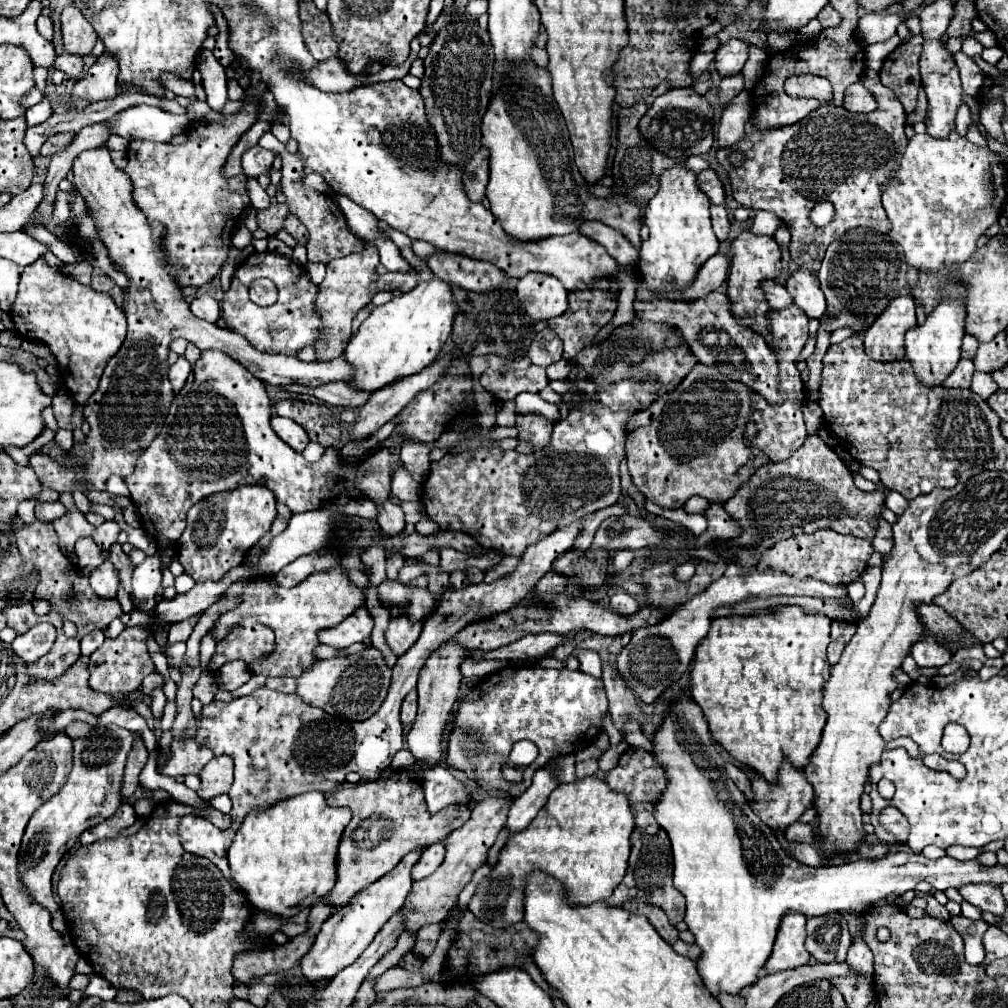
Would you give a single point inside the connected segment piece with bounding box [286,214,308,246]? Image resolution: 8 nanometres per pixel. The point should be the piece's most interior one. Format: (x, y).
(293, 227)

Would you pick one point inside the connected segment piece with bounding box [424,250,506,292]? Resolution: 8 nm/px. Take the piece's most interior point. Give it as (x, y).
(474, 275)

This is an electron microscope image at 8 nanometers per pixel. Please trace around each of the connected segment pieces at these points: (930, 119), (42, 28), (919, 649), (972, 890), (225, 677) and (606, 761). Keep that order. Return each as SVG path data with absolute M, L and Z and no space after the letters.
M932 40L924 42L924 52L920 58L920 74L924 82L924 90L928 94L928 112L926 112L926 132L934 138L946 138L956 128L956 112L962 104L962 88L960 88L960 76L958 66L954 62L954 56L946 52L944 40Z
M40 14L40 18L38 18L38 32L40 32L46 40L52 40L54 30L52 30L52 20L50 20L50 16Z
M922 638L920 642L914 644L912 648L912 658L920 668L930 668L930 666L944 666L952 660L954 650L946 650L946 646L938 646L934 638Z
M966 884L958 890L966 902L980 908L982 912L992 912L1002 916L1006 912L1006 902L998 886L992 884Z
M234 660L230 664L224 664L218 674L218 686L224 690L236 690L242 684L246 684L252 678L252 670L246 662Z
M620 742L616 748L606 750L606 752L602 754L602 758L598 760L598 768L604 770L604 772L610 772L610 770L618 764L618 758L620 758L620 754L622 754L626 748L628 748L628 744L626 744L626 742Z

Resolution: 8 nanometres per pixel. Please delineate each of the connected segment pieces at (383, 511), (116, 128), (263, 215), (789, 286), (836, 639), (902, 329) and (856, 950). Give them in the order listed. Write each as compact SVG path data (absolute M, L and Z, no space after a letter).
M390 500L376 504L378 508L378 524L382 528L382 532L386 534L400 534L404 530L404 512L400 508L400 504L394 504Z
M134 106L118 112L110 122L110 136L122 136L126 140L152 140L168 142L174 134L184 134L190 120L186 116L176 116L164 112L156 106Z
M272 204L270 208L258 212L258 226L270 236L276 236L284 228L284 220L288 218L288 214L290 208L286 204Z
M806 270L794 272L786 282L786 290L794 296L794 302L806 312L808 318L818 320L826 312L824 294L818 286L818 278L812 272Z
M832 622L832 642L828 646L828 662L836 664L844 646L850 642L850 638L856 632L856 624L846 622Z
M894 298L864 334L864 350L876 362L904 360L904 334L916 326L914 300Z
M860 936L856 938L856 942L852 942L846 962L848 962L848 966L854 966L854 970L858 970L858 974L862 974L862 976L868 976L868 974L874 972L874 968L872 968L872 952L862 942Z

